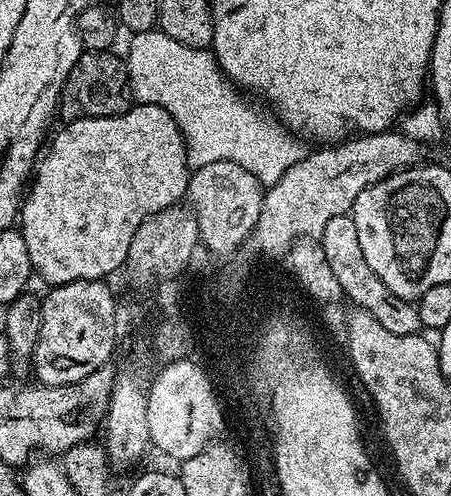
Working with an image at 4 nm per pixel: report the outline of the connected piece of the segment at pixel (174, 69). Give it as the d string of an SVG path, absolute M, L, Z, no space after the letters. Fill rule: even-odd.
M160 29L135 31L128 38L129 48L123 51L123 58L129 78L129 94L137 103L159 105L159 109L167 109L167 113L171 113L175 125L179 125L181 130L190 168L212 165L215 161L235 161L235 165L243 165L243 169L247 169L247 173L254 175L262 188L267 189L275 185L275 181L279 181L279 177L283 177L291 165L305 158L307 148L297 140L300 138L294 132L241 99L242 92L221 72L212 50L182 45Z

